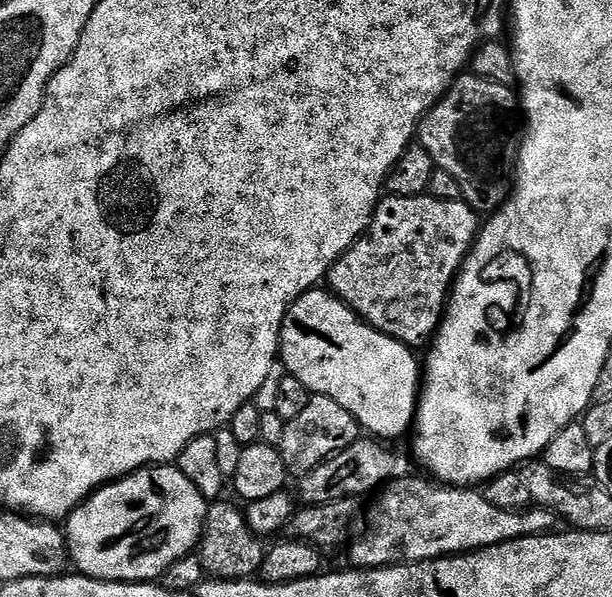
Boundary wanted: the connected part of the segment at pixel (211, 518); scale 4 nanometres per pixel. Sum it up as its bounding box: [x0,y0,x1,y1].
[198,499,266,581]

